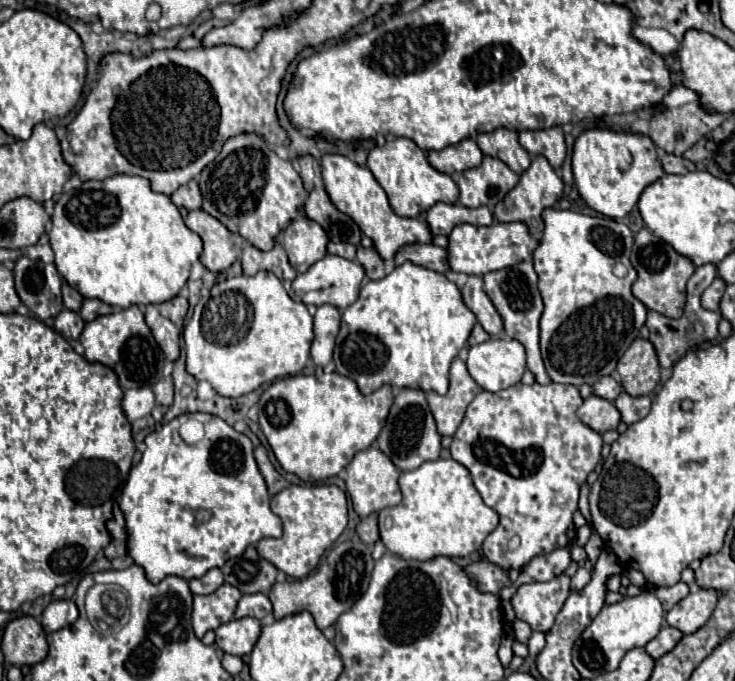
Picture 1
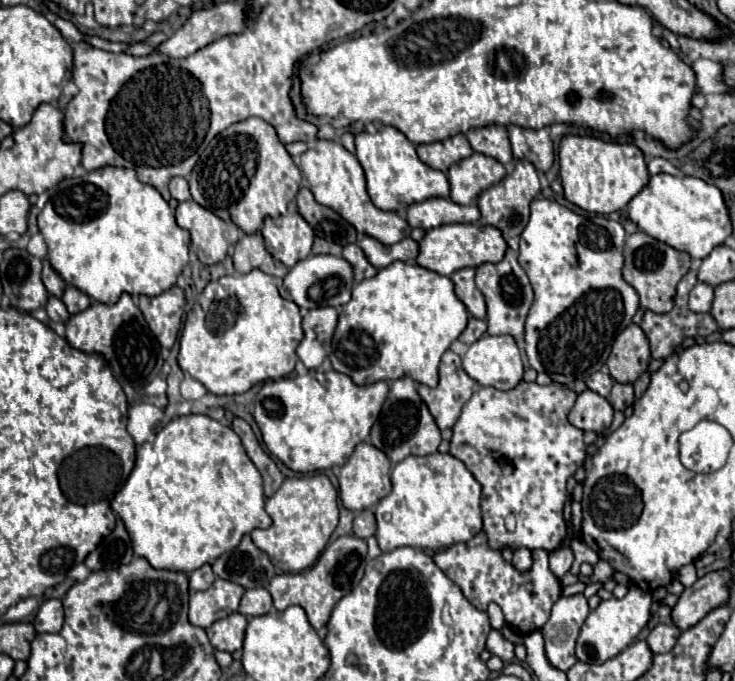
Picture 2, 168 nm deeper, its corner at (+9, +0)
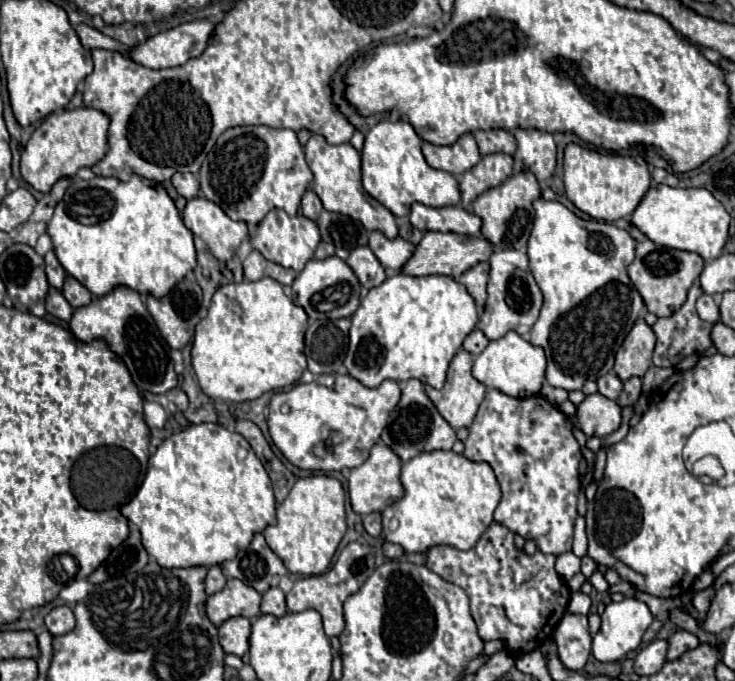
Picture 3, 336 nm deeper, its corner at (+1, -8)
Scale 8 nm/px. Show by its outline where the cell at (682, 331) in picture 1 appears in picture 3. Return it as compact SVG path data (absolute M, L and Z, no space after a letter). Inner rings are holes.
M694 282L690 292L688 292L688 300L682 304L680 310L676 310L672 316L668 318L658 318L658 322L652 326L652 330L656 332L656 348L654 348L654 366L660 366L660 368L674 368L678 366L686 356L694 354L694 352L704 352L706 348L712 346L712 340L710 340L710 330L712 330L712 324L710 322L704 322L700 320L700 316L696 314L696 300L698 296L702 294L700 290L700 284Z

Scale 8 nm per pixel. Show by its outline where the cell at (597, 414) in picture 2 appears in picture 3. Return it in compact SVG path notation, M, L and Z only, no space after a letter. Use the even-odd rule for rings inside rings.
M596 392L596 394L586 396L584 402L578 404L576 418L578 418L580 428L586 432L586 436L604 438L620 426L622 422L620 410L622 408L618 406L618 402Z

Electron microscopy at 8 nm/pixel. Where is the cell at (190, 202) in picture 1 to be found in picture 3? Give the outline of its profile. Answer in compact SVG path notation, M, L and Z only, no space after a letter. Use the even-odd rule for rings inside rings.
M176 172L176 174L172 176L172 186L174 186L176 192L178 192L180 196L184 196L186 200L190 200L192 196L198 196L198 192L200 192L200 188L198 188L198 178L196 178L194 174L190 174L190 172L186 172L186 174Z

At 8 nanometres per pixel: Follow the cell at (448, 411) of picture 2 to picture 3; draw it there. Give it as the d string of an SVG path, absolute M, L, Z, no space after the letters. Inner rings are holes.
M458 350L448 368L448 378L444 388L436 390L426 386L428 398L434 402L442 418L454 428L470 426L480 402L484 400L486 386L472 376L472 354L466 350Z

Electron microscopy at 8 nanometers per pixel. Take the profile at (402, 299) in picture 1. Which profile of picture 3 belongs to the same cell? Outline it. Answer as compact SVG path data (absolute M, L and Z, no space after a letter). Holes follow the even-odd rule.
M400 272L392 278L386 278L384 284L368 290L366 296L362 298L360 308L352 316L350 342L348 342L344 364L348 368L348 374L360 380L368 388L374 388L384 380L406 382L410 378L416 378L432 388L442 388L446 382L450 360L462 346L464 336L468 336L474 330L476 322L478 322L478 312L476 312L474 298L454 278L450 276L416 278Z

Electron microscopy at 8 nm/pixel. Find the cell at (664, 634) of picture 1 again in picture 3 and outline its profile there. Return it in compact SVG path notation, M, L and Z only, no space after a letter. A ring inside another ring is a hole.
M676 630L672 636L670 636L670 648L668 648L668 660L676 660L680 658L684 652L696 648L700 644L700 640L692 634L692 632L686 632L686 630Z

